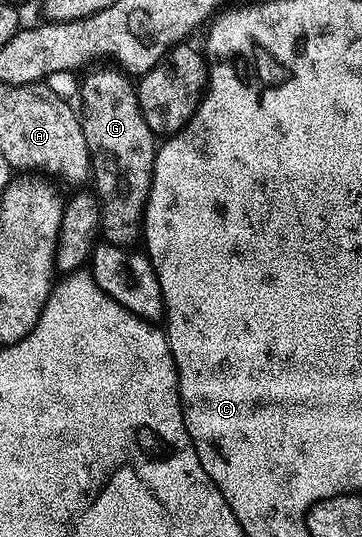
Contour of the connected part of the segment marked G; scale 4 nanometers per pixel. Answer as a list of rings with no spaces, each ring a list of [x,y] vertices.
[[[115,68],[99,70],[81,82],[81,121],[91,153],[94,193],[99,196],[99,228],[104,243],[134,247],[143,233],[143,213],[153,180],[157,135],[141,116],[137,86]]]

